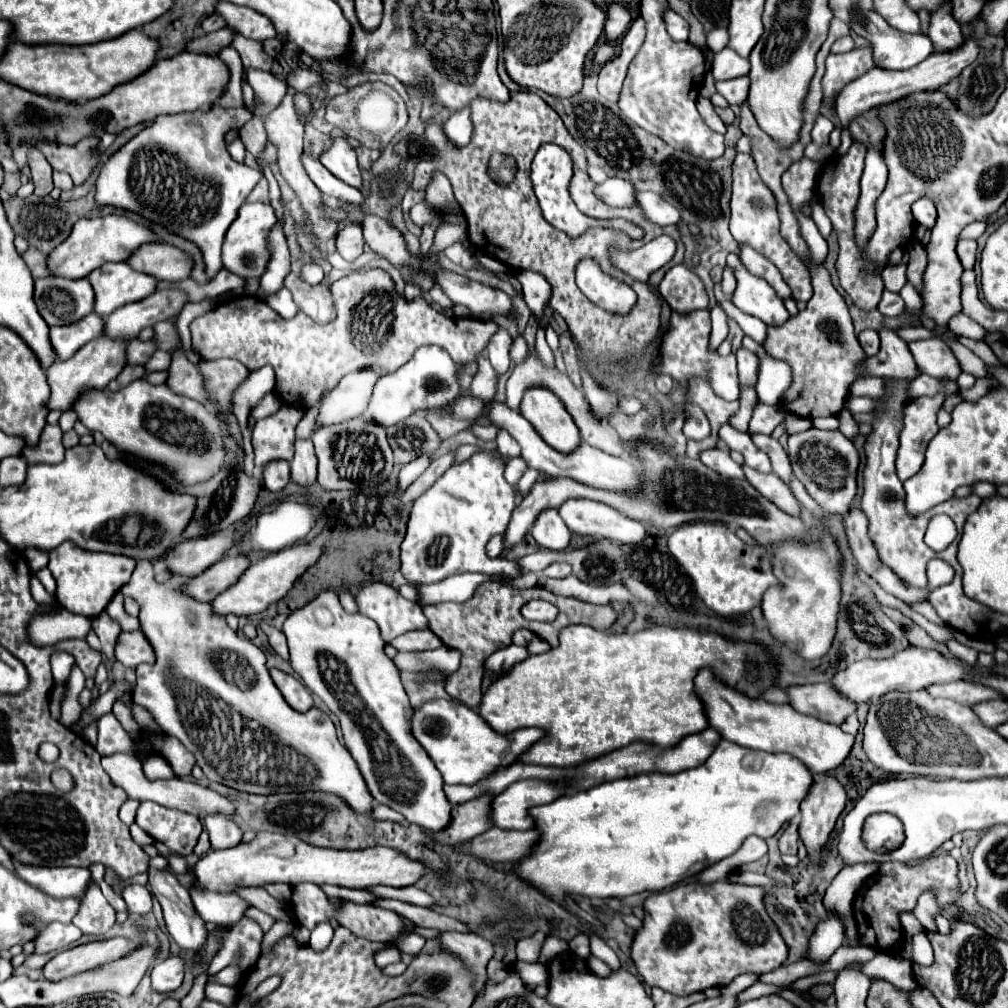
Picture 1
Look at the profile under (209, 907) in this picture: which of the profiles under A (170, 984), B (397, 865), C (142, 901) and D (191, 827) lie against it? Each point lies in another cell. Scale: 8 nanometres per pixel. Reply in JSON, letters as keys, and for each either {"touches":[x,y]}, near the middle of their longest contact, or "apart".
{"A":"apart","B":{"touches":[217,892]},"C":"apart","D":"apart"}

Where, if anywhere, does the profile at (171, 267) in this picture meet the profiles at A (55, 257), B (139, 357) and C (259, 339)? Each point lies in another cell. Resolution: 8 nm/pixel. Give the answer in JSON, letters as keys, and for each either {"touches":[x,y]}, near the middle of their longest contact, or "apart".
{"A":{"touches":[140,248]},"B":"apart","C":"apart"}

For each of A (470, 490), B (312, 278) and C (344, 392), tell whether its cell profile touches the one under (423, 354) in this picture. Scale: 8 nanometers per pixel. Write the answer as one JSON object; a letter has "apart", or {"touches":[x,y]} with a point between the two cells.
{"A":"apart","B":"apart","C":{"touches":[371,396]}}

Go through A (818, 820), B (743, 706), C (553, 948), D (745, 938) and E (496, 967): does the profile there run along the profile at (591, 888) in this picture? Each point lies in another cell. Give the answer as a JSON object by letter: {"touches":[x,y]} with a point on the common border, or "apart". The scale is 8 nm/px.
{"A":{"touches":[805,797]},"B":{"touches":[772,752]},"C":"apart","D":{"touches":[667,888]},"E":"apart"}

